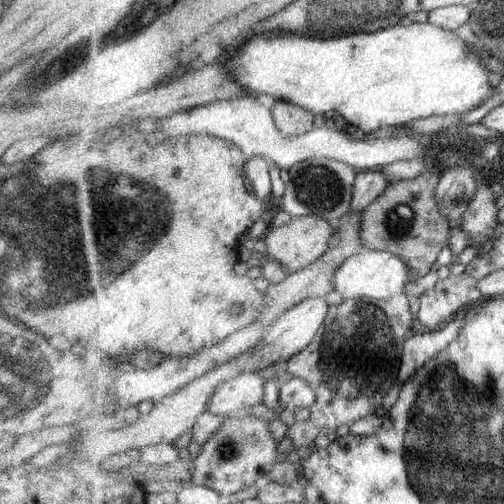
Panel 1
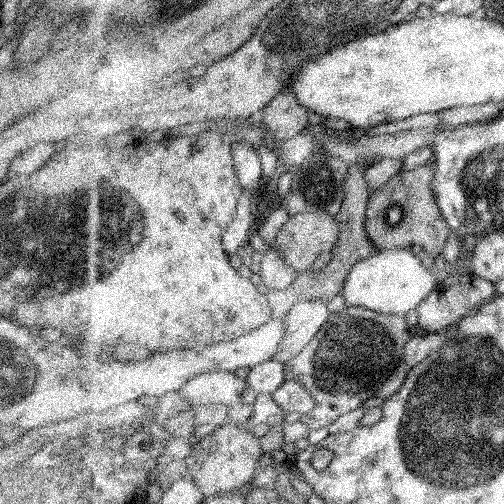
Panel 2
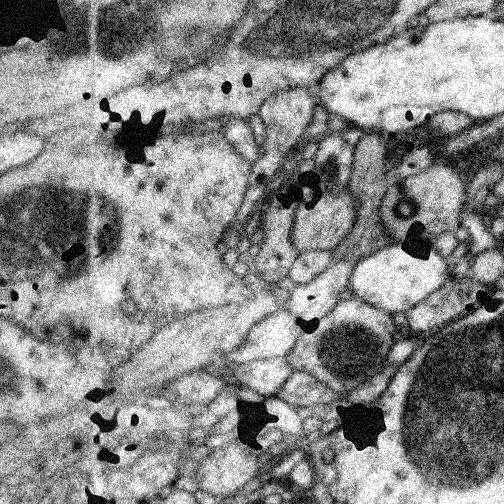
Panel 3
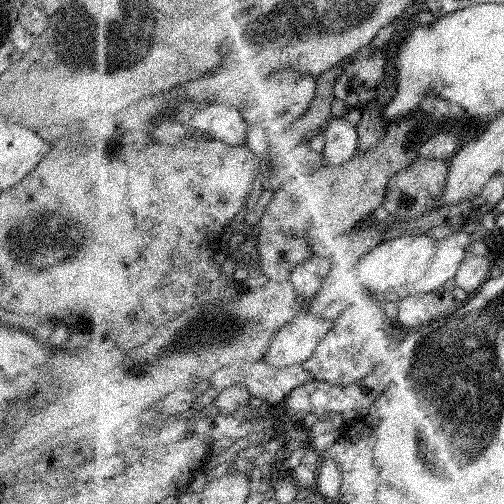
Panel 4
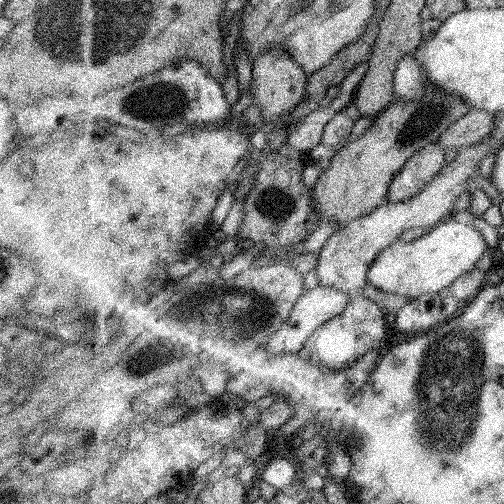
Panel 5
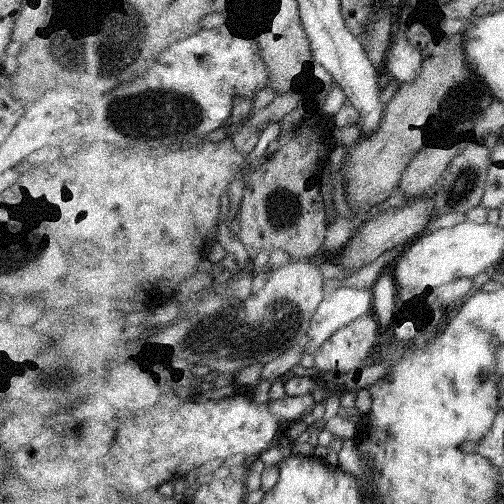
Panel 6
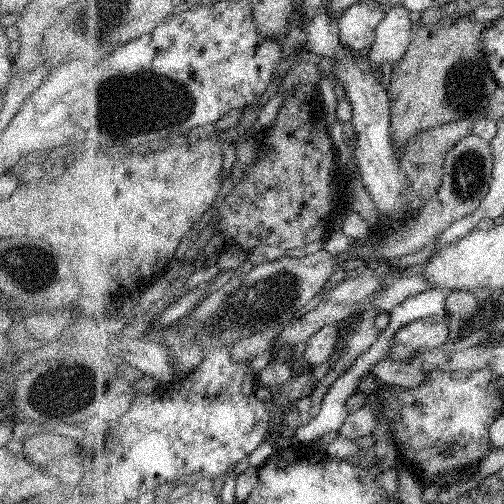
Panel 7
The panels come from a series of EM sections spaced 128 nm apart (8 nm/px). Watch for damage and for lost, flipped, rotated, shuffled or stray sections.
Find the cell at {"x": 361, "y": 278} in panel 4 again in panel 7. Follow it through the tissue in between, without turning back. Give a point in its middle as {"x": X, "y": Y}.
{"x": 498, "y": 259}

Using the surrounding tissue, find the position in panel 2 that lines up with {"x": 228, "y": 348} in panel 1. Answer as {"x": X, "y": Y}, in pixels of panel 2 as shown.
{"x": 227, "y": 353}

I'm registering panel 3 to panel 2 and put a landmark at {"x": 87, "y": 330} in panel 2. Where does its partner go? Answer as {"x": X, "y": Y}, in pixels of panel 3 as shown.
{"x": 90, "y": 333}

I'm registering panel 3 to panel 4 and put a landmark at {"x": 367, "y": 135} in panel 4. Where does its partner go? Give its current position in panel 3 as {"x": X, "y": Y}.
{"x": 365, "y": 142}

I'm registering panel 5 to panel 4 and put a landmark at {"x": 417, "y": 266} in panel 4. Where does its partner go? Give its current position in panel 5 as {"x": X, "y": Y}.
{"x": 414, "y": 267}

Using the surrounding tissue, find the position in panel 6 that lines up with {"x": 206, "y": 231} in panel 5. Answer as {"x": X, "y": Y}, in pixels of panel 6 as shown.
{"x": 220, "y": 243}

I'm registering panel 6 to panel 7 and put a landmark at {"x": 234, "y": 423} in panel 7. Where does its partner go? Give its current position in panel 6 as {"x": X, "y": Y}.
{"x": 253, "y": 421}

